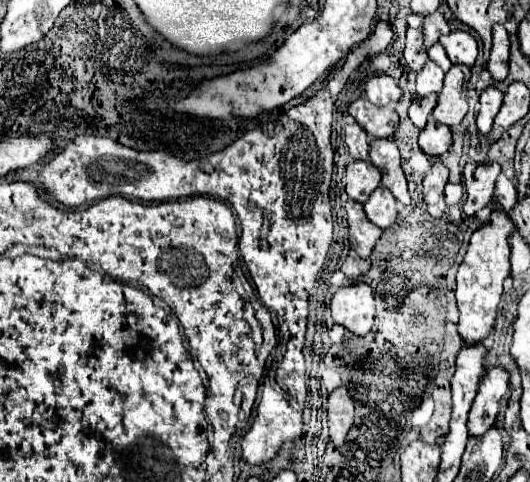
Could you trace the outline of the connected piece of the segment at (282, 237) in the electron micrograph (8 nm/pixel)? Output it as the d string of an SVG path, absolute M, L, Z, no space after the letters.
M378 21L368 39L356 45L348 55L344 67L332 75L332 79L316 91L314 97L304 101L290 111L284 111L276 121L266 123L264 127L248 131L244 137L236 139L220 153L212 153L200 161L182 161L172 157L164 151L144 153L128 149L108 137L94 137L94 135L76 135L58 155L44 163L38 171L40 185L46 193L52 195L64 207L78 207L82 203L98 201L110 195L124 195L134 197L140 201L168 201L168 199L182 199L192 195L212 195L226 201L242 221L242 237L240 237L240 255L248 267L252 283L258 291L260 301L276 311L278 317L278 369L268 371L264 379L264 391L256 409L256 419L250 431L242 439L242 457L248 465L264 465L276 457L282 443L294 441L302 435L302 411L306 401L306 385L304 385L304 333L306 333L306 317L308 317L308 293L314 287L316 275L324 267L328 249L332 245L332 213L330 213L330 177L332 177L332 147L330 147L330 125L332 125L332 109L338 99L338 93L346 85L350 73L358 69L358 65L366 59L372 51L386 51L392 43L392 29L388 23Z

